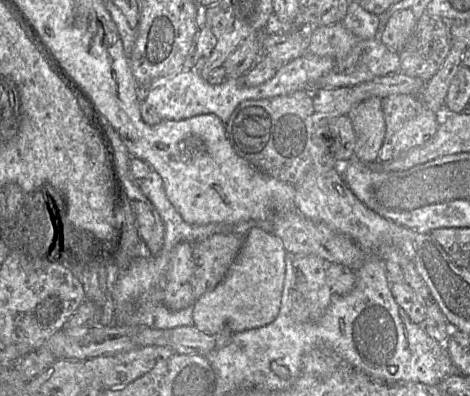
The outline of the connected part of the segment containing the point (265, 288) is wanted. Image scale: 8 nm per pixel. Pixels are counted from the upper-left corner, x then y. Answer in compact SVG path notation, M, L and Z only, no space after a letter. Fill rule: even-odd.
M252 228L221 282L193 304L193 325L206 334L214 335L237 333L274 321L281 305L286 253L279 237L263 229Z

